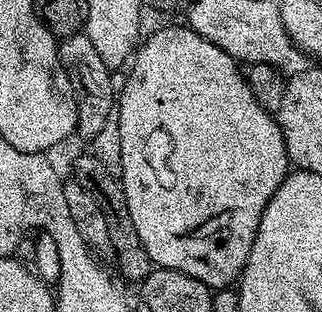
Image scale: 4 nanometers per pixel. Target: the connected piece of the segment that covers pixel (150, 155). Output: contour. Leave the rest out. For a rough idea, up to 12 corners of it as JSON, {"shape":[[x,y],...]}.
{"shape":[[187,25],[133,54],[118,178],[157,268],[243,275],[290,164]]}

